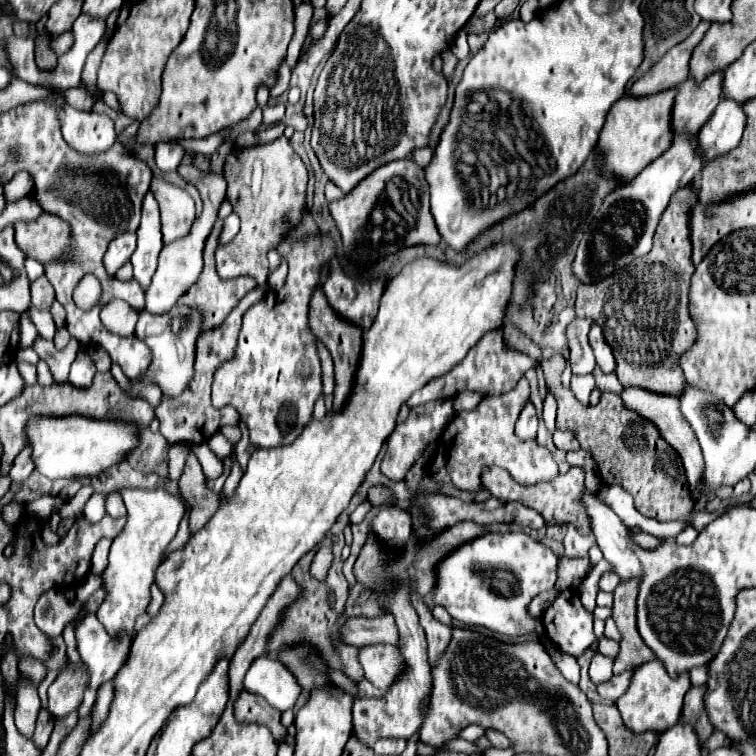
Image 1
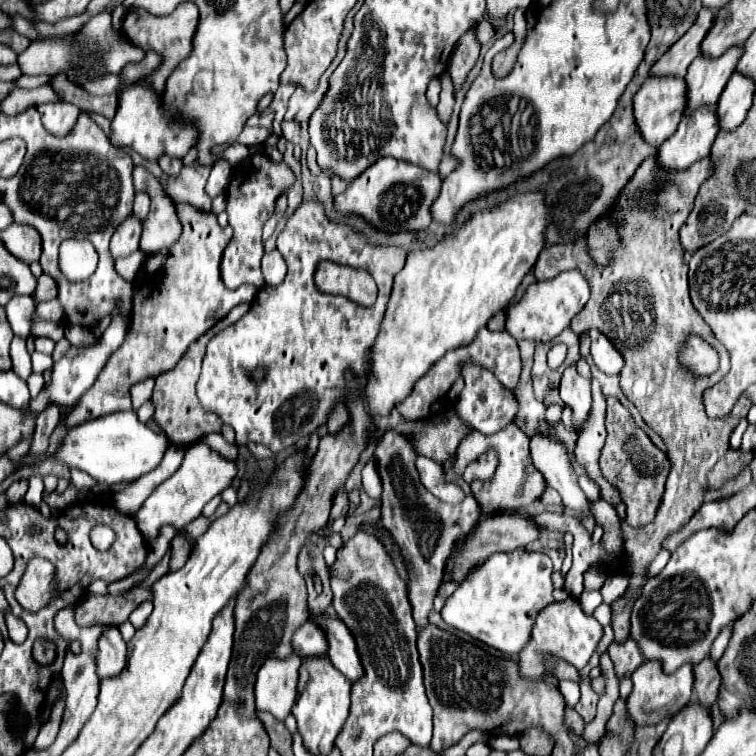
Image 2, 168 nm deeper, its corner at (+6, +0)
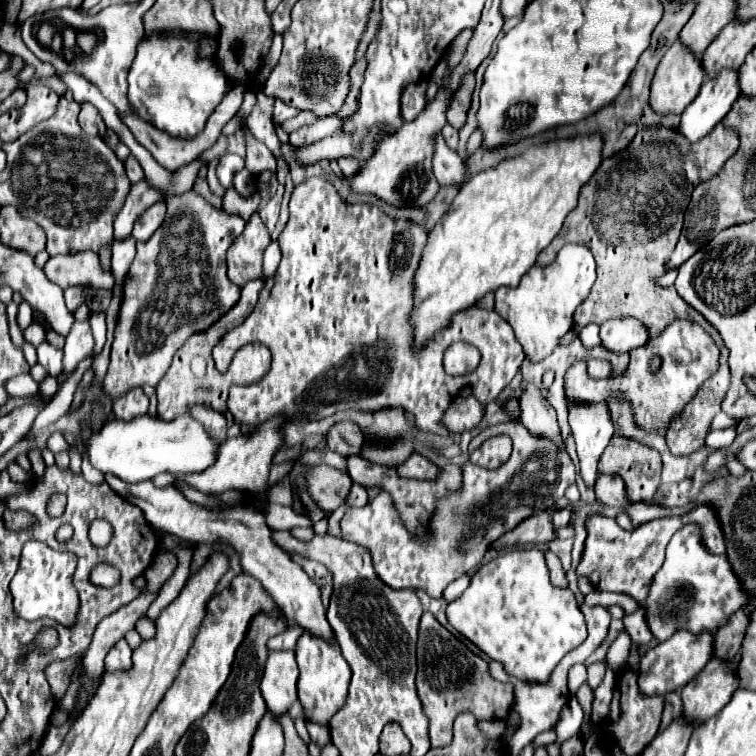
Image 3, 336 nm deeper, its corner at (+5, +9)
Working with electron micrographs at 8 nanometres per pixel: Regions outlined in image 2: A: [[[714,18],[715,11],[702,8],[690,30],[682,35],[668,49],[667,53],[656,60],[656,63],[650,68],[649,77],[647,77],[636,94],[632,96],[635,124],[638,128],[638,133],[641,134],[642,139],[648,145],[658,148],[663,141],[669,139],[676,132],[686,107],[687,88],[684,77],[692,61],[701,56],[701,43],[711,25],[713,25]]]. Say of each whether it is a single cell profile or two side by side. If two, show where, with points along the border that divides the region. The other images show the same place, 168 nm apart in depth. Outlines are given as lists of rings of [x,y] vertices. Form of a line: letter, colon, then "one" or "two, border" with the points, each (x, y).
A: two, border (649, 76), (676, 75), (683, 78)

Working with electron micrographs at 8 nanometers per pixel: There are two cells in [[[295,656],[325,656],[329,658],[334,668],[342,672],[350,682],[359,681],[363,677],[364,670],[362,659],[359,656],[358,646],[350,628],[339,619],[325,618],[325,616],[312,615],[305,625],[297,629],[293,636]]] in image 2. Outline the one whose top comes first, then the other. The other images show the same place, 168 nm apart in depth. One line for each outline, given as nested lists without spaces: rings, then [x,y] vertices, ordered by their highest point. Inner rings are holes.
[[[312,615],[315,624],[323,628],[327,634],[327,658],[346,676],[350,682],[359,681],[364,670],[362,659],[359,656],[358,646],[350,628],[339,619],[325,618],[325,616]]]
[[[312,618],[305,625],[297,629],[293,636],[295,656],[327,656],[327,634],[323,628],[315,624]]]

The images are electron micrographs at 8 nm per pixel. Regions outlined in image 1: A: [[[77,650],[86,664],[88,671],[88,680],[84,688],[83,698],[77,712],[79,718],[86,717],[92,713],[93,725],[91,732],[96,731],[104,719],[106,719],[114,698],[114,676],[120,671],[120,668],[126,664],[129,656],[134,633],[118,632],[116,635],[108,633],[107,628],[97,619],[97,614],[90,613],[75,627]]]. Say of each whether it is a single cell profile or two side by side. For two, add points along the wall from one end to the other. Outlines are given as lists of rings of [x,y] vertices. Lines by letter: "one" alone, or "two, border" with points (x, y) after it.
A: two, border (112, 680), (108, 680), (96, 692), (92, 712)

